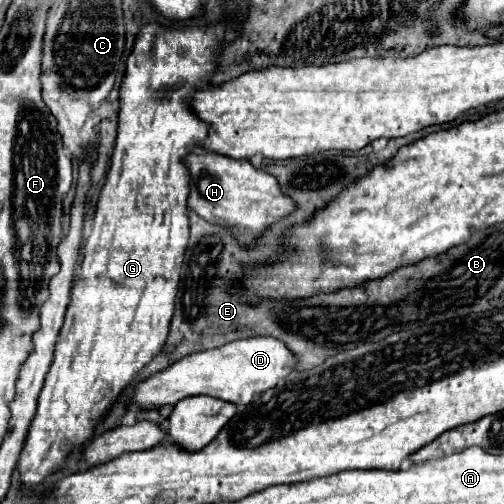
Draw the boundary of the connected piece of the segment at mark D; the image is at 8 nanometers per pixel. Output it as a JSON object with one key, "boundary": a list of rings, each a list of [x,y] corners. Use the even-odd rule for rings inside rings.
{"boundary":[[[254,336],[236,340],[232,344],[224,344],[214,350],[196,352],[178,360],[170,368],[140,382],[130,400],[138,404],[142,410],[160,408],[162,404],[176,404],[186,396],[198,396],[198,394],[222,398],[232,404],[248,404],[256,394],[274,388],[294,370],[296,370],[296,356],[292,356],[292,352],[286,348],[284,342],[270,336]]]}

